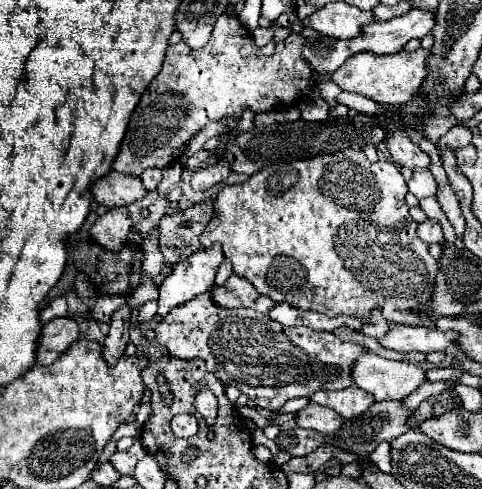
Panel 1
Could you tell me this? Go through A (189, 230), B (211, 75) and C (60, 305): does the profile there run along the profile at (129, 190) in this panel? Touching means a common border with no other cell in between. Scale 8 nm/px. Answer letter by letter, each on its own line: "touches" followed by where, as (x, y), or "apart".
A: apart
B: touches (126, 173)
C: apart

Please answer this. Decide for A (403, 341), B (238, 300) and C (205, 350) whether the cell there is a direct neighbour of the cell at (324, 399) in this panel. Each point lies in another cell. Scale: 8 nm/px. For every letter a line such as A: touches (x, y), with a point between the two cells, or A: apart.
A: apart
B: apart
C: touches (332, 389)

